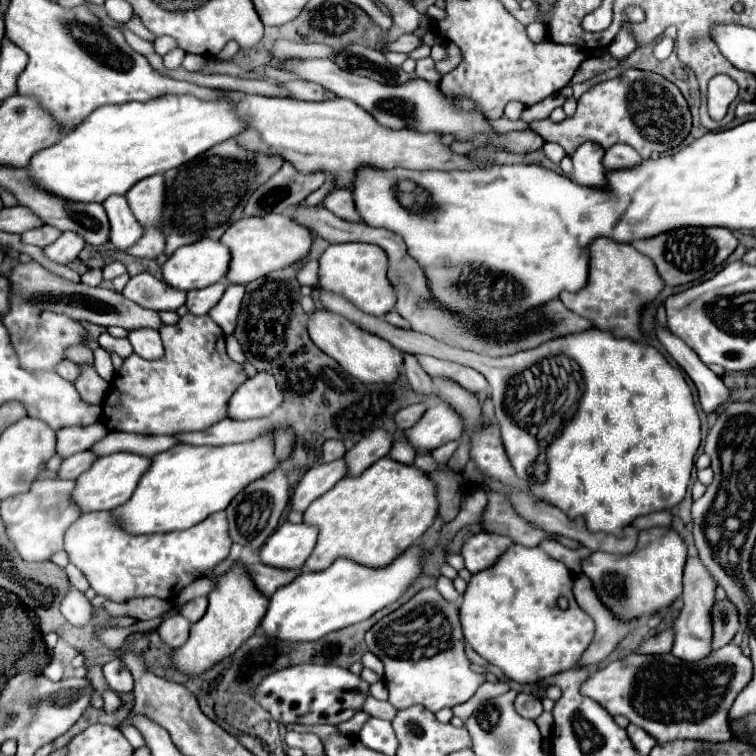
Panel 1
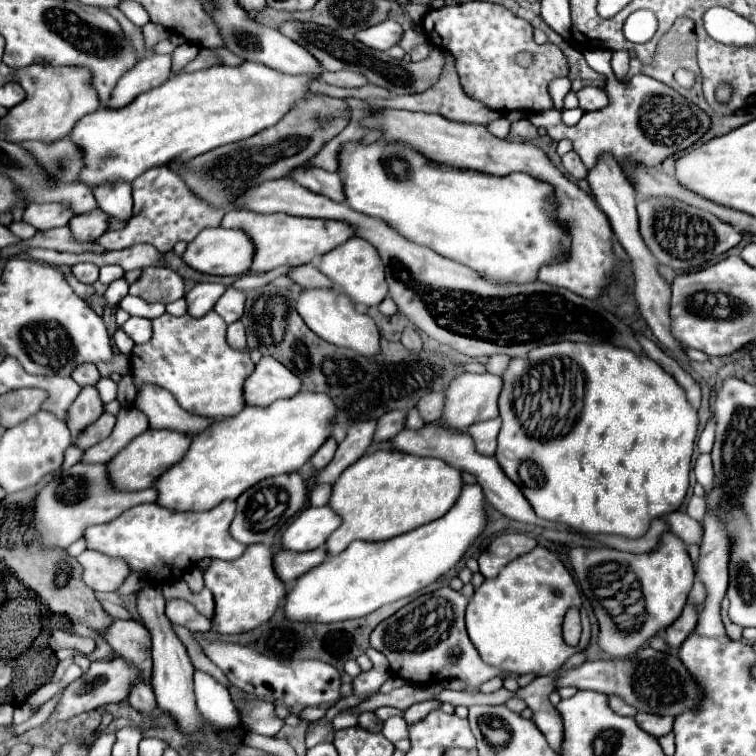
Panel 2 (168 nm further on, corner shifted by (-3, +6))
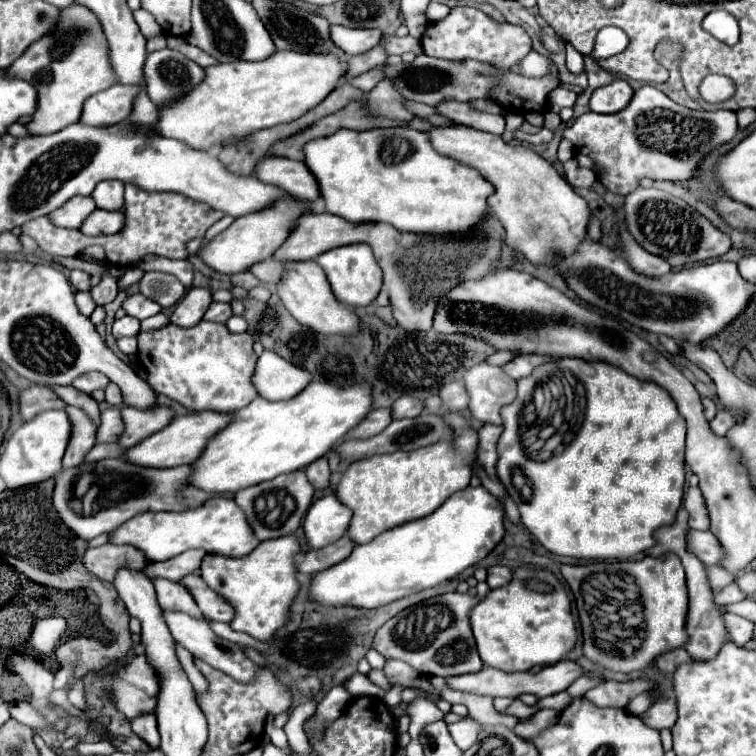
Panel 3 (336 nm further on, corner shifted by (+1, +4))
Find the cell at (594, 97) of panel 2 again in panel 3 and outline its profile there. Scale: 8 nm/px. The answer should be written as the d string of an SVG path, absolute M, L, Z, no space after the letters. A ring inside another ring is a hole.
M615 79L613 83L593 91L589 109L595 113L617 113L631 101L631 97L633 97L631 85L625 79Z

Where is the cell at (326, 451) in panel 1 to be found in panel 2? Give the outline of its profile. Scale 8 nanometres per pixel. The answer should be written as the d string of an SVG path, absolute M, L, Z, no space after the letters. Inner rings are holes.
M329 437L329 439L325 441L325 445L311 457L313 469L315 469L315 471L321 471L323 467L327 467L327 463L331 463L331 459L333 459L333 455L335 455L335 449L337 449L337 443L335 443L333 437Z

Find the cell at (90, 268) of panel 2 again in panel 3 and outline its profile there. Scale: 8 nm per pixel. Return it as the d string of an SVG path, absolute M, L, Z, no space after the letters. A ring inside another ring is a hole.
M73 269L73 271L71 271L69 283L73 285L73 289L75 289L75 291L79 291L79 289L87 291L87 289L91 289L91 283L89 283L89 273L79 271L79 269Z

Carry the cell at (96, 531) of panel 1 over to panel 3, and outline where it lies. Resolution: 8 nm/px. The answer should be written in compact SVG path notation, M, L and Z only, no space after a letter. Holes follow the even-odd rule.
M213 497L205 501L201 507L187 509L181 513L175 511L139 513L125 525L111 531L109 543L133 545L145 555L147 561L167 561L187 549L203 549L207 553L217 553L223 557L245 557L257 547L259 541L251 537L251 529L247 529L247 519L243 517L243 511L235 505L233 499Z

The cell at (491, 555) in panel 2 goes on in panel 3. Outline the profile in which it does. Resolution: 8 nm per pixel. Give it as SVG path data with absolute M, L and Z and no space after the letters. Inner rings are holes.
M493 565L493 567L489 567L489 571L487 571L487 585L491 589L503 587L509 581L511 581L511 569L509 567L505 567L505 565Z

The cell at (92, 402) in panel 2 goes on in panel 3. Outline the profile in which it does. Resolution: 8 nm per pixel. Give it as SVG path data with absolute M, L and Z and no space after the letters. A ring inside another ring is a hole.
M65 407L65 413L71 421L71 439L63 457L63 467L75 467L79 463L83 463L85 453L95 445L95 423L91 421L91 417L79 409L79 407Z

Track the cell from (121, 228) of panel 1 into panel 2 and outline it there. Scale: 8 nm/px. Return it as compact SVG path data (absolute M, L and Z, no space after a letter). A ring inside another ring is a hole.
M115 183L115 187L93 187L93 195L99 203L99 209L111 217L127 221L131 217L133 199L131 199L131 183Z

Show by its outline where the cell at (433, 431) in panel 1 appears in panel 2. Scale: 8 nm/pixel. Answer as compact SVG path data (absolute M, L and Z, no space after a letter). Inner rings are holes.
M461 373L447 387L447 403L445 403L445 411L443 411L443 417L441 417L443 423L449 429L467 431L467 427L471 427L473 423L499 417L497 399L499 399L501 389L503 389L503 379L497 377L497 375L491 375L491 373L483 373L483 375L477 375L477 373Z

